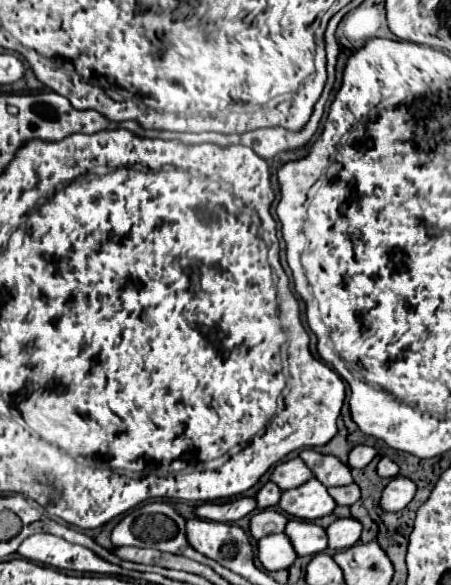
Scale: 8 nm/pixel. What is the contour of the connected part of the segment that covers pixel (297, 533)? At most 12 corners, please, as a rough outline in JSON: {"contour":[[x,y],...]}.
{"contour":[[309,521],[287,523],[297,555],[327,551],[327,531]]}

